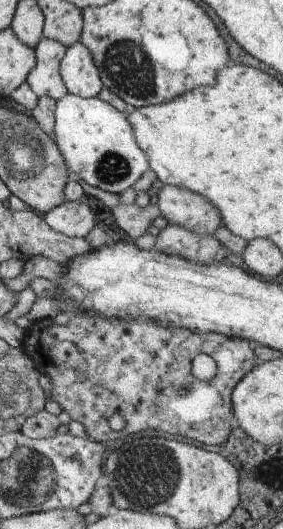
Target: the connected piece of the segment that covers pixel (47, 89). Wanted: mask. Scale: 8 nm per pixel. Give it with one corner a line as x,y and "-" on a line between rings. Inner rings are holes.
43,36
35,49
36,65
27,77
27,83
37,97
48,96
56,101
68,93
60,75
60,64
67,48
60,41

